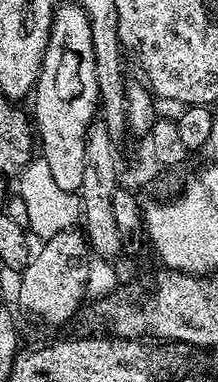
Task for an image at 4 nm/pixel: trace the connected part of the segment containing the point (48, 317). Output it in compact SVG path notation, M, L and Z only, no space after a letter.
M80 228L63 230L46 240L42 249L30 256L25 268L20 270L21 286L17 289L17 301L33 317L49 325L69 321L77 313L81 300L87 297L87 277L91 248Z

